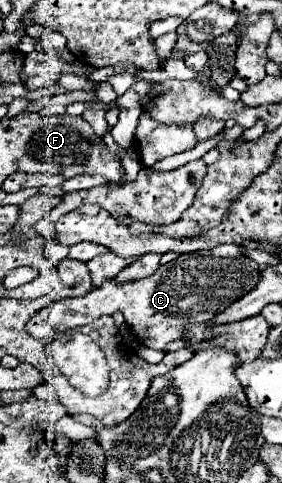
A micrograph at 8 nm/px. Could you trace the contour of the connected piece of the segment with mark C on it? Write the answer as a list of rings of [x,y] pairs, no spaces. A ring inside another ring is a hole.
[[[218,245],[206,251],[194,251],[190,255],[178,255],[178,259],[160,265],[152,275],[136,281],[118,283],[106,279],[100,287],[88,291],[82,297],[66,297],[54,301],[36,311],[26,323],[26,331],[42,341],[52,339],[58,333],[88,325],[102,315],[114,315],[122,311],[126,323],[139,343],[166,351],[166,345],[182,339],[186,325],[196,325],[212,319],[218,311],[224,311],[230,303],[254,289],[260,279],[258,265],[248,259],[238,245]]]

